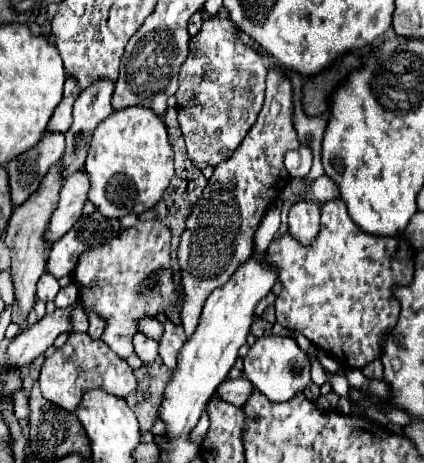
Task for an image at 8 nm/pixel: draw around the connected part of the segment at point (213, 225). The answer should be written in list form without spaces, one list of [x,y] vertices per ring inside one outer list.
[[[268,71],[266,101],[258,115],[258,121],[254,123],[254,127],[242,141],[242,147],[238,147],[238,151],[234,151],[234,155],[230,159],[226,159],[224,163],[220,163],[214,169],[214,175],[210,177],[208,187],[204,189],[202,197],[198,199],[190,217],[186,219],[186,231],[180,237],[178,257],[180,257],[180,273],[182,273],[182,287],[184,287],[182,289],[184,301],[182,301],[180,317],[182,317],[182,325],[184,325],[184,331],[188,337],[194,333],[194,327],[198,325],[198,315],[200,315],[208,295],[216,287],[224,285],[230,279],[230,275],[238,269],[238,265],[250,257],[250,253],[254,249],[254,233],[256,233],[262,217],[274,205],[274,201],[278,199],[278,195],[282,193],[282,189],[288,183],[290,173],[284,167],[284,155],[288,151],[300,147],[292,117],[294,117],[294,99],[292,99],[290,79],[286,79],[284,75],[280,75],[276,71]]]

